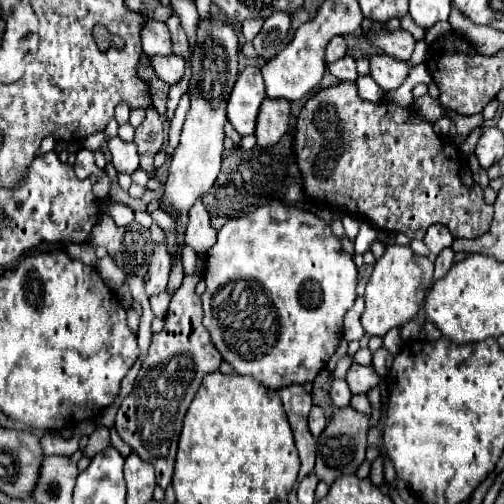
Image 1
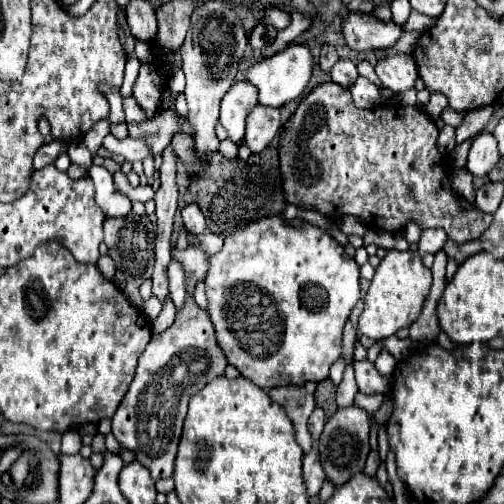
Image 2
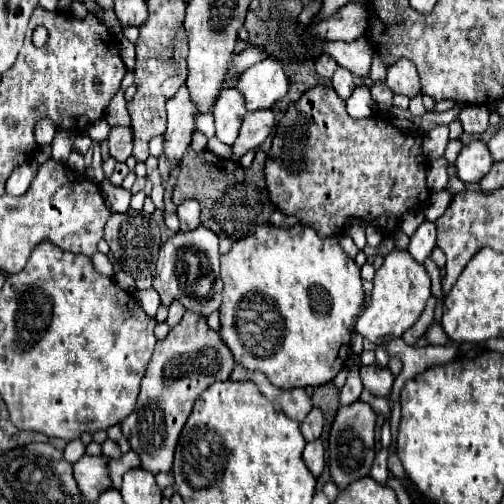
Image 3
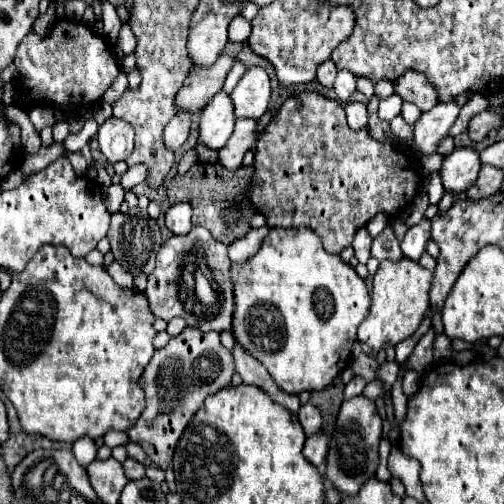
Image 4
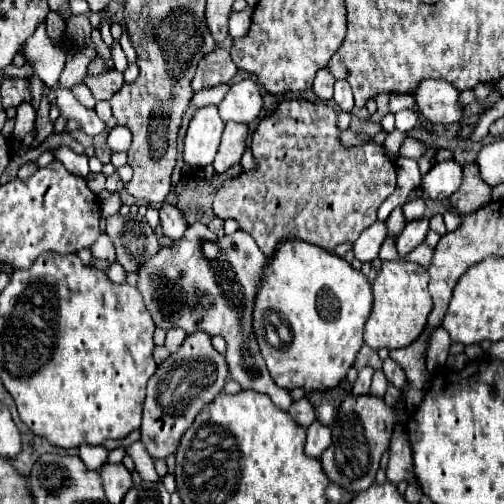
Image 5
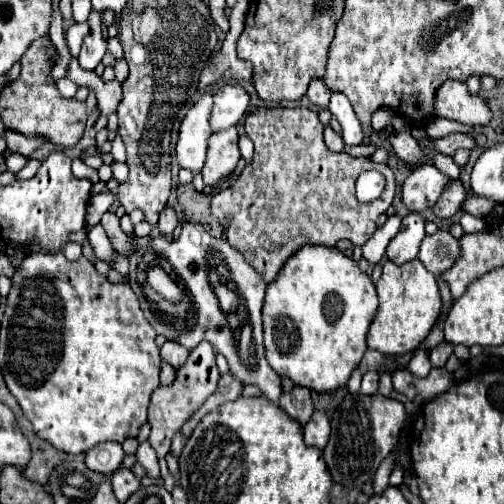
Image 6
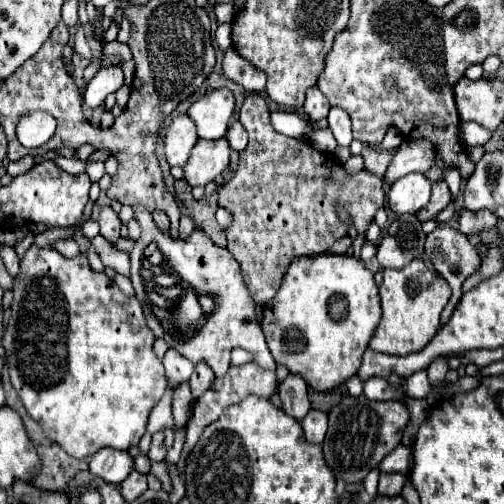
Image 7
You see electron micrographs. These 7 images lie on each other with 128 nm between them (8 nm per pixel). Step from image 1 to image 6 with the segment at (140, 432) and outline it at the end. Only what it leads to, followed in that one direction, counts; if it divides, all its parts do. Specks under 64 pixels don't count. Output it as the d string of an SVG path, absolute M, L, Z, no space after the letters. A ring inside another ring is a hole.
M202 342L198 348L194 348L188 356L188 362L178 370L178 378L172 386L158 386L156 392L152 394L150 400L150 410L148 410L148 422L152 426L150 432L150 446L156 450L158 458L164 458L170 450L172 436L182 430L182 424L206 402L206 398L216 390L220 380L220 372L216 368L216 358L214 350L208 342Z

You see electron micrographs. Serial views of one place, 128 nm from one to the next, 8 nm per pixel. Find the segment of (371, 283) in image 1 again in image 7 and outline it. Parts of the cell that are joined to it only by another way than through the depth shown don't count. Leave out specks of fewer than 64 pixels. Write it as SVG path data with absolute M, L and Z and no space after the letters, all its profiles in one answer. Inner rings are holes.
M412 260L408 266L394 270L384 270L384 280L380 284L382 298L382 320L370 340L370 348L390 356L406 356L420 352L440 328L440 312L450 300L450 286L434 270L430 270L422 260Z

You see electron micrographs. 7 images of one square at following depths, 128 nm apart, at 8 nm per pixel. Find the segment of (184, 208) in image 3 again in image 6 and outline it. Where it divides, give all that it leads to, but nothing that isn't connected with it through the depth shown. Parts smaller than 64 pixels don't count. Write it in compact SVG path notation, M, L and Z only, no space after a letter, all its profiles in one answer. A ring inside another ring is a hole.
M166 206L162 212L160 212L160 220L158 220L158 228L164 236L170 236L174 232L174 228L178 226L178 218L176 218L176 212Z

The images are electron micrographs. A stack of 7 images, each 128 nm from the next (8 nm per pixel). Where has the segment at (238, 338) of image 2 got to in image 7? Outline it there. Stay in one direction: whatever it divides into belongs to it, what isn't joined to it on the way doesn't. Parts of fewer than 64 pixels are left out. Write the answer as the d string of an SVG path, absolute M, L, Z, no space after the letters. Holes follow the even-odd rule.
M318 254L312 258L294 260L290 264L276 296L264 306L262 330L276 364L284 364L292 374L300 374L314 390L326 392L344 384L356 374L380 316L378 286L364 262L346 254Z

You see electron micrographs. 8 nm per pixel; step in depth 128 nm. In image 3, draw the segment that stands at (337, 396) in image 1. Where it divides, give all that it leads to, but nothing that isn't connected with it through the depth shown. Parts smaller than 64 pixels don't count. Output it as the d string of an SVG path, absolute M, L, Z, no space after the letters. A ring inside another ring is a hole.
M350 362L348 364L348 380L340 392L340 404L352 404L360 398L364 386L362 386L362 380L360 380L360 372L358 368Z

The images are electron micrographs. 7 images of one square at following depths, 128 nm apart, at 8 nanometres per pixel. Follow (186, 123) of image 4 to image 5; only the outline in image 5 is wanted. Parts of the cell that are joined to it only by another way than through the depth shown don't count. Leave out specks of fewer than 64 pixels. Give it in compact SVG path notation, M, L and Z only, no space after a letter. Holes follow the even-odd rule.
M220 84L220 86L214 86L214 88L206 88L206 90L200 90L200 92L196 92L196 94L192 96L190 104L192 104L194 108L200 108L200 106L208 106L208 104L214 104L214 106L218 106L218 104L222 102L222 98L226 96L228 88L230 88L230 86L226 86L226 84Z

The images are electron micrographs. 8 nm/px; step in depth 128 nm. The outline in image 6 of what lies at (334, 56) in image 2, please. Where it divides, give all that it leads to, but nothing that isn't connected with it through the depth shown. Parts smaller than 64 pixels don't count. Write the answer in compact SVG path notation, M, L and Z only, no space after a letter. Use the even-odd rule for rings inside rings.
M312 80L310 86L308 86L308 92L306 92L306 98L308 98L314 106L328 108L330 94L332 94L332 92L326 88L326 84L324 84L322 80Z

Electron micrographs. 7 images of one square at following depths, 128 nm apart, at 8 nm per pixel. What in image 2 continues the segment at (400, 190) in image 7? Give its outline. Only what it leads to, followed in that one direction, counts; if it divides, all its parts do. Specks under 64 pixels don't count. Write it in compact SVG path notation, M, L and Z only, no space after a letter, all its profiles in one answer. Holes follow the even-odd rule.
M482 132L474 138L474 142L470 146L466 170L472 176L486 176L490 172L490 168L496 166L498 160L500 160L500 154L498 154L496 138L488 132Z

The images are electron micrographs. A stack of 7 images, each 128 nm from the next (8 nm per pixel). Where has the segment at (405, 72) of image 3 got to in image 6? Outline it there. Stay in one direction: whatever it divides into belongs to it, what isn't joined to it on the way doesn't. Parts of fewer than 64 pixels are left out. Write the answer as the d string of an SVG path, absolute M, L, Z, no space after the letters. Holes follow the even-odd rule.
M446 80L436 92L436 116L468 126L488 126L492 110L480 94L470 94L466 82Z

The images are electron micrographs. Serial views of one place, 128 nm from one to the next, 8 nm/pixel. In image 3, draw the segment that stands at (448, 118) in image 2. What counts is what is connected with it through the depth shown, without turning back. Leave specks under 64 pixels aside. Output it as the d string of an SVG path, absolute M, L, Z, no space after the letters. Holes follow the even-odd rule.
M464 106L458 120L464 126L464 132L482 134L488 128L488 110L486 106Z

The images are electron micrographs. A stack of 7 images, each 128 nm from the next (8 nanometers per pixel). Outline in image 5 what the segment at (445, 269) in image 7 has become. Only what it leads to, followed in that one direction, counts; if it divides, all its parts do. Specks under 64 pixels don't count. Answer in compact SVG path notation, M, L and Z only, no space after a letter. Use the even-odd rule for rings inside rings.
M426 242L420 244L410 254L404 257L404 260L420 264L424 268L428 268L431 264L434 249L432 249Z

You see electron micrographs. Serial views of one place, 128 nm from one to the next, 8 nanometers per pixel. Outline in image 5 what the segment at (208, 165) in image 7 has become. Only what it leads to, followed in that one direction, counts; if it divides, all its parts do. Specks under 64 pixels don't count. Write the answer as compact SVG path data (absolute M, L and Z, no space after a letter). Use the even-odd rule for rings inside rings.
M228 122L222 132L222 142L220 150L212 162L216 174L224 174L228 168L240 162L244 150L246 150L246 140L248 140L248 126L238 124L238 122Z

